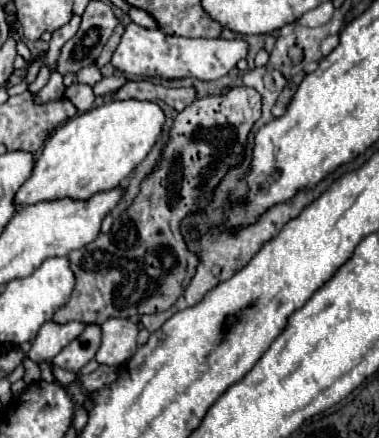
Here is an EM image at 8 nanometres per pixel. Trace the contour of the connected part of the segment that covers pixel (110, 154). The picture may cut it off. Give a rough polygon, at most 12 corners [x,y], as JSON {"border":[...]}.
{"border":[[112,100],[70,118],[16,194],[88,200],[162,132],[156,102]]}

